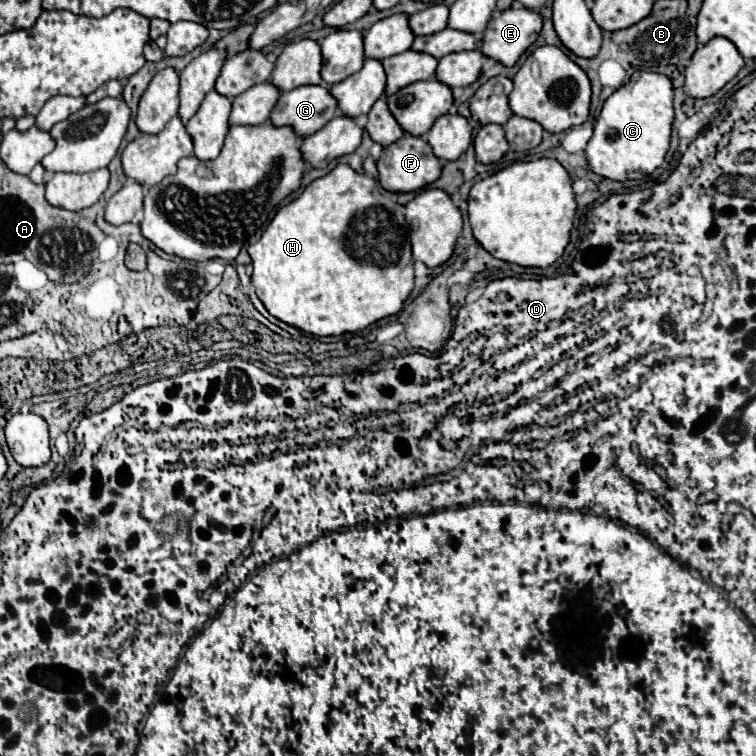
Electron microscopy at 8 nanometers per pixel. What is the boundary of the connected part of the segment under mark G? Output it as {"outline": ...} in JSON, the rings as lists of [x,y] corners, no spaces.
{"outline":[[[307,85],[283,93],[271,111],[273,127],[291,127],[297,137],[319,131],[337,115],[337,103],[327,87]]]}

